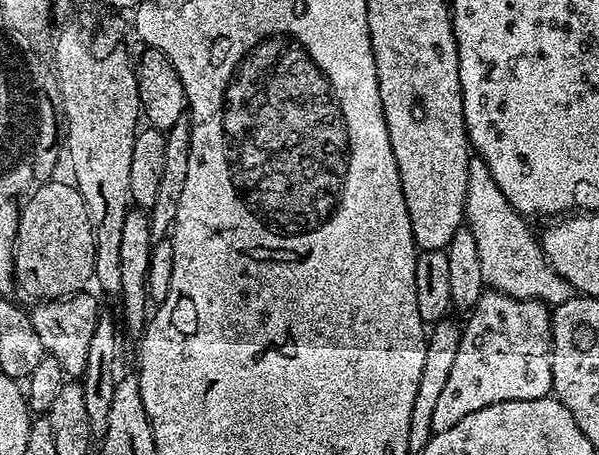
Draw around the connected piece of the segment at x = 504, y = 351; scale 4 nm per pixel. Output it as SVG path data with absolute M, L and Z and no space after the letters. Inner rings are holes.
M484 290L462 324L463 336L453 369L433 412L433 432L453 429L469 413L501 401L533 401L552 394L551 311L538 299L518 299Z

